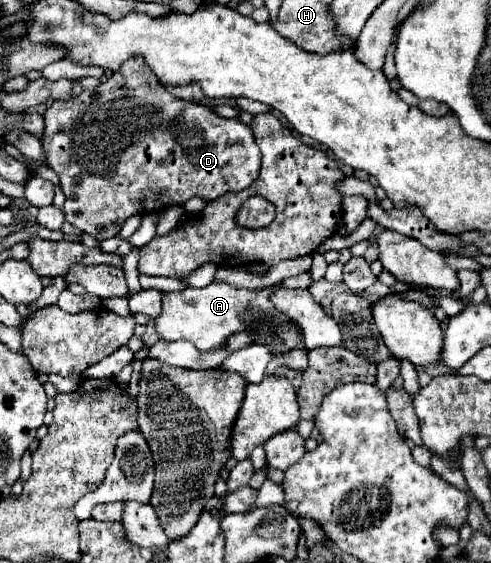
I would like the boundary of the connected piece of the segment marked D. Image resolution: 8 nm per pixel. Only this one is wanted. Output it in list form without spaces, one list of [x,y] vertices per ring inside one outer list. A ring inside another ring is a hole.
[[[129,59],[129,63],[123,65],[119,71],[115,71],[105,83],[97,85],[95,89],[85,89],[79,97],[73,97],[69,101],[53,101],[53,105],[47,109],[47,125],[43,131],[43,151],[45,151],[45,163],[61,179],[61,189],[65,193],[65,207],[63,207],[65,219],[71,225],[79,227],[81,231],[93,235],[99,243],[103,239],[109,239],[111,235],[117,235],[121,231],[125,219],[131,215],[159,213],[167,205],[171,205],[171,203],[183,205],[191,197],[203,197],[205,201],[211,201],[211,199],[217,199],[219,195],[225,195],[229,191],[243,191],[257,179],[259,167],[261,167],[261,151],[259,151],[259,147],[253,139],[253,133],[247,125],[243,125],[237,119],[219,117],[205,105],[197,105],[197,103],[173,97],[161,83],[157,83],[155,73],[151,71],[151,67],[147,67],[147,63],[143,63],[143,59]]]

